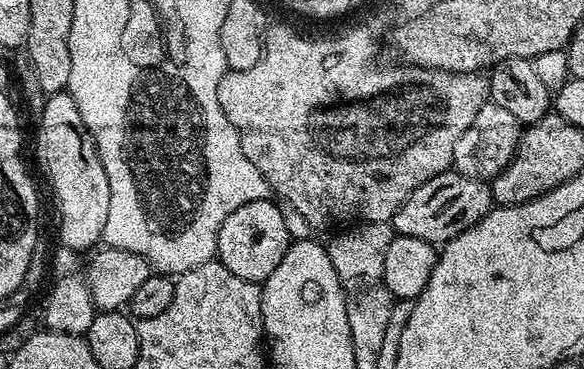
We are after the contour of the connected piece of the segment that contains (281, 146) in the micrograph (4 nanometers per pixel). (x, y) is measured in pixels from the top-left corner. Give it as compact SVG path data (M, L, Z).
M274 22L266 29L266 45L260 54L260 62L256 62L256 66L251 66L249 70L228 70L218 83L216 98L220 102L220 110L224 110L228 122L232 122L236 134L240 134L240 146L244 154L248 154L248 162L252 162L252 166L264 174L271 193L275 197L283 196L283 201L295 207L310 223L311 229L330 228L333 224L346 226L351 222L385 224L393 221L396 210L400 210L412 190L424 186L424 182L428 182L428 178L436 178L436 174L451 171L460 134L472 126L480 106L490 100L490 81L482 72L456 73L446 80L441 73L421 72L418 69L378 69L372 63L374 47L378 43L379 37L373 36L366 28L349 29L342 40L306 43L291 35L279 22Z

